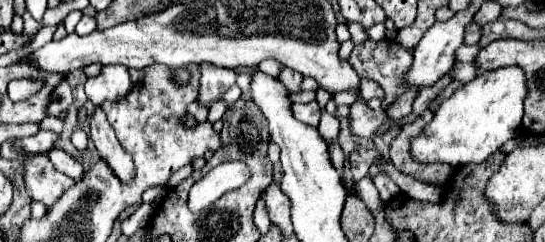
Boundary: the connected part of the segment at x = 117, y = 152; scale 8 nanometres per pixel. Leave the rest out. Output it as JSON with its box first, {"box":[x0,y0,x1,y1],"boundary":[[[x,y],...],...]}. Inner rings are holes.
{"box":[90,107,134,185],"boundary":[[[96,107],[96,113],[90,117],[90,137],[92,137],[100,157],[112,169],[112,173],[124,185],[128,185],[134,179],[134,161],[118,143],[116,133],[114,133],[112,125],[108,123],[108,119],[100,107]]]}

